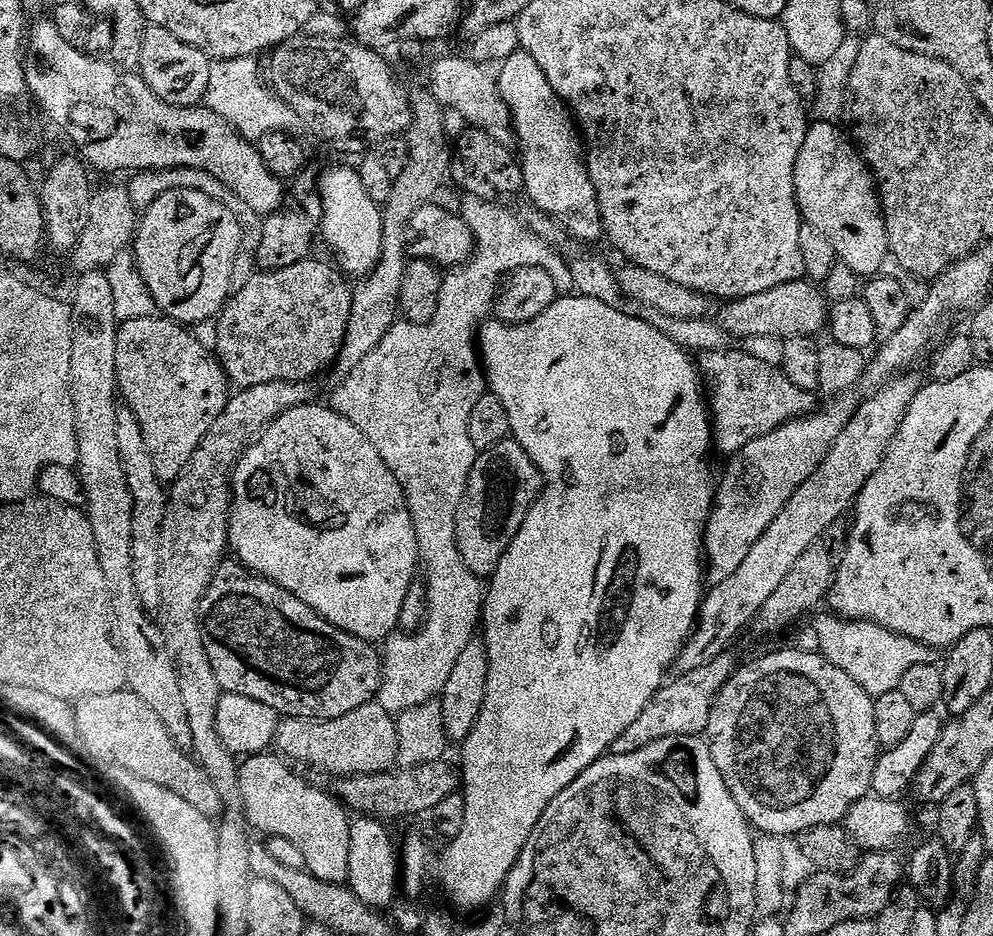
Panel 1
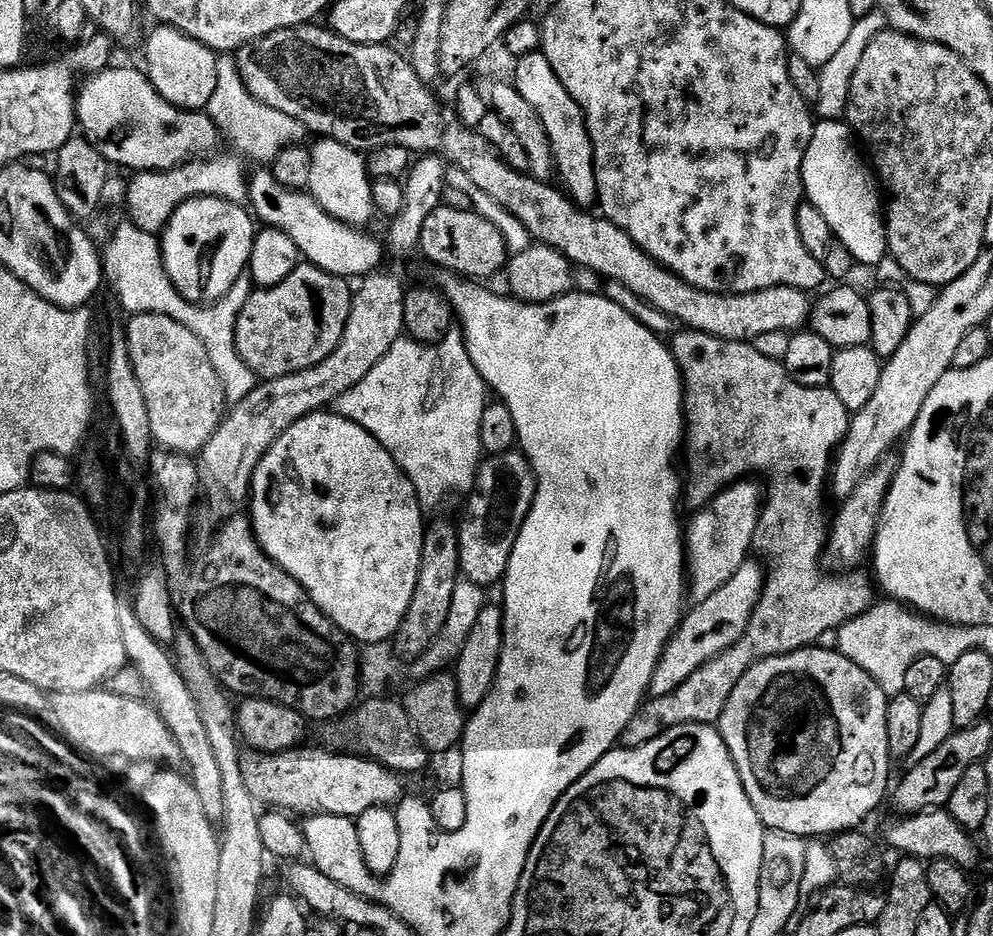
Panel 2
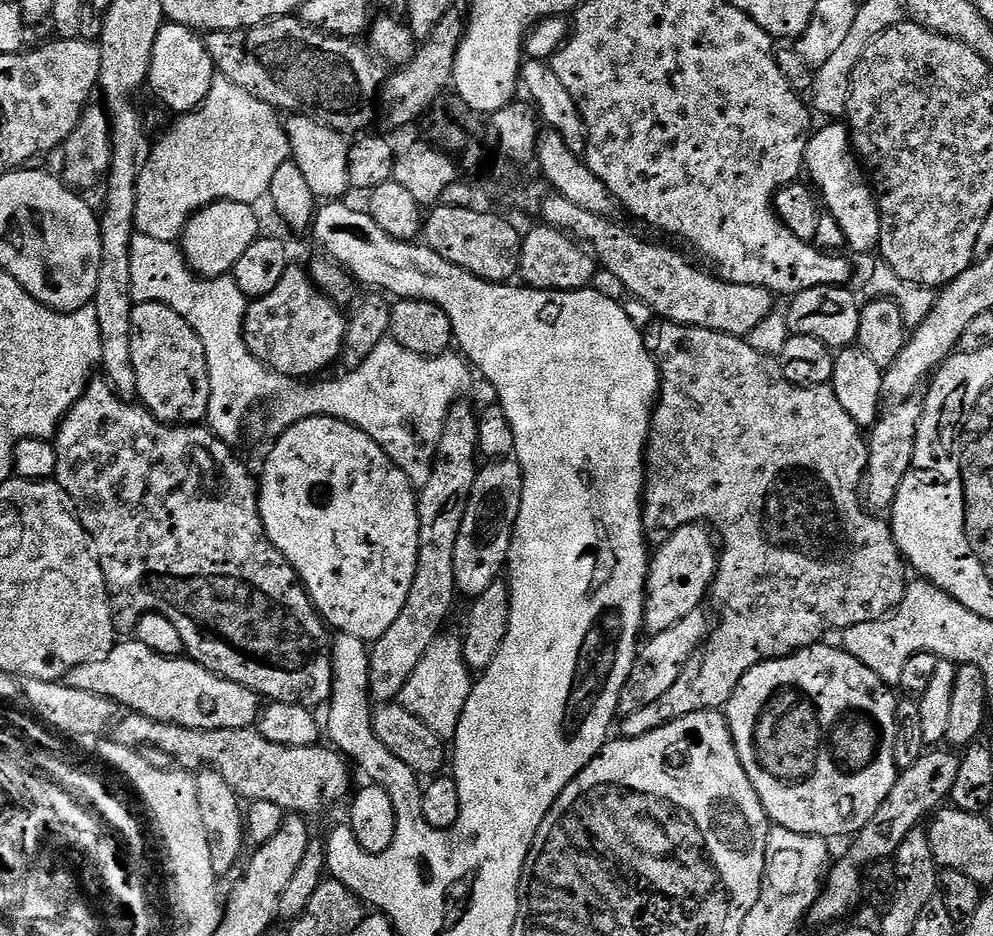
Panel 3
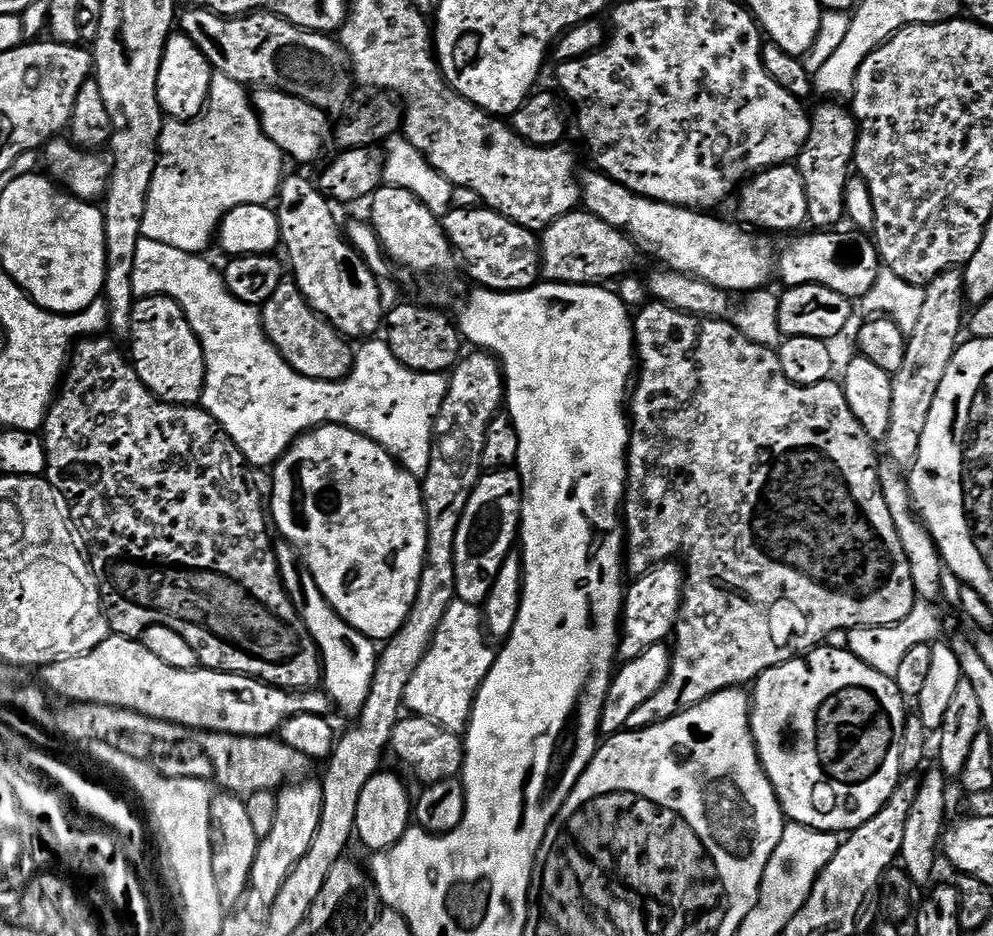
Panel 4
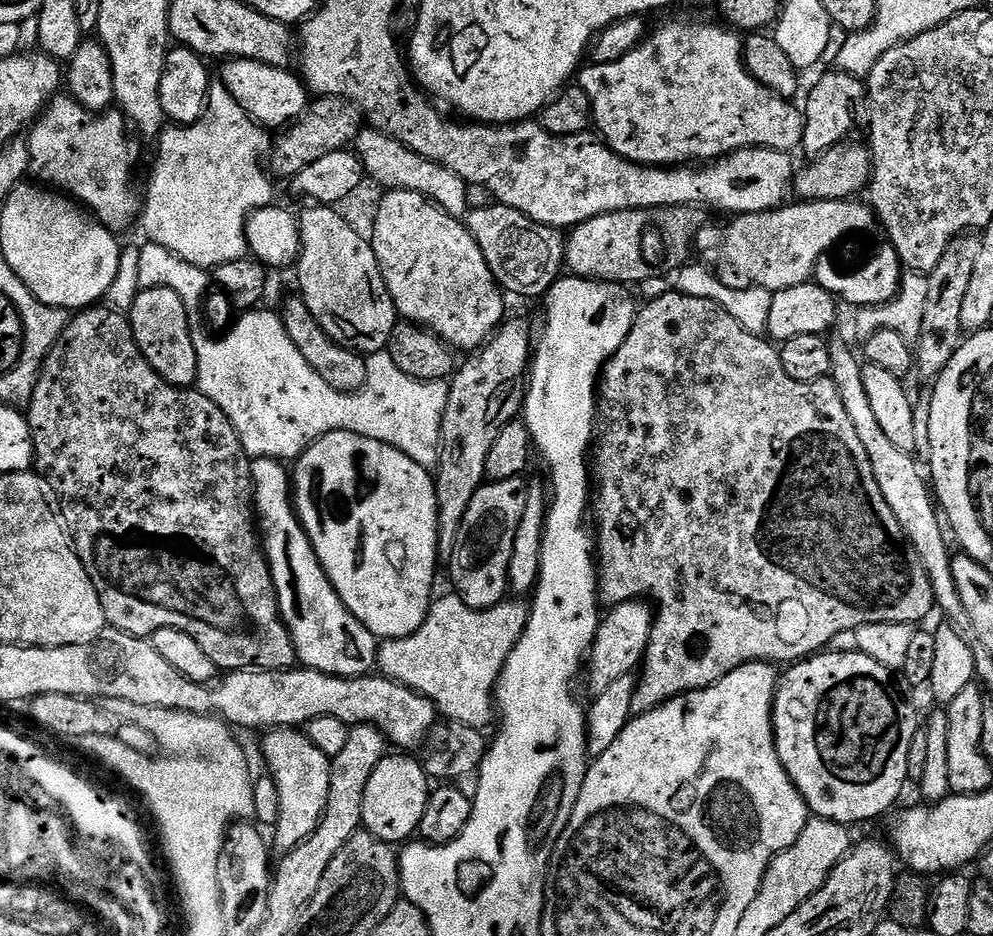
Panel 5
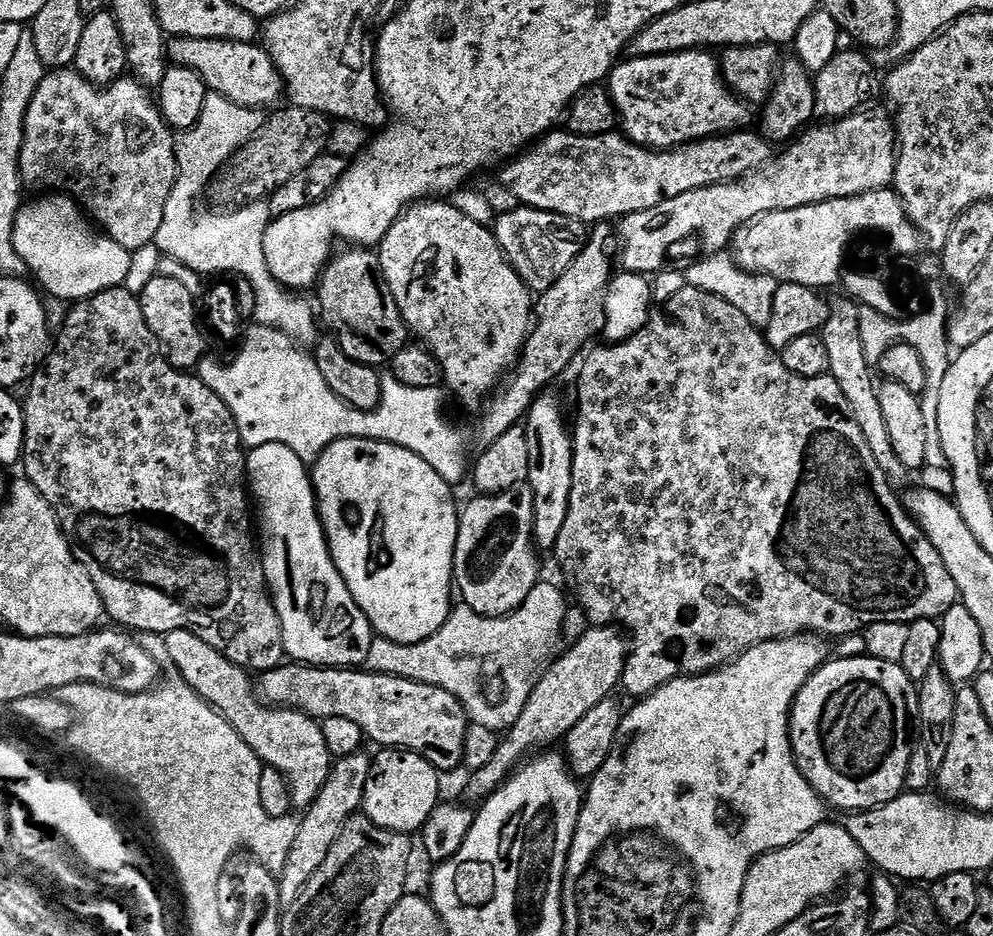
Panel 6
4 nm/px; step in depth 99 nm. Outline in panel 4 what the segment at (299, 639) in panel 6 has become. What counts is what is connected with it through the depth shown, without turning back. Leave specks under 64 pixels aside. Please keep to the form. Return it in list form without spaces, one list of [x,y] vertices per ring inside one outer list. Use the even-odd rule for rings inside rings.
[[[287,542],[275,545],[276,561],[280,567],[280,577],[306,626],[306,630],[314,638],[320,651],[322,665],[322,688],[337,709],[341,708],[351,718],[359,717],[366,706],[366,698],[370,694],[370,682],[374,678],[378,648],[358,630],[354,630],[326,602],[322,590],[314,582],[310,570],[304,565],[304,557],[300,551]]]

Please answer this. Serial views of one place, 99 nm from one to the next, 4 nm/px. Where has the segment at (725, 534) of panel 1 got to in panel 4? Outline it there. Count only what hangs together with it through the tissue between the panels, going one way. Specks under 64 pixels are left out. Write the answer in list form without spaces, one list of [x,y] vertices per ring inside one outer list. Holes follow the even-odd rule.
[[[665,562],[655,564],[650,571],[635,577],[627,585],[618,649],[621,661],[638,658],[638,654],[646,654],[650,646],[665,643],[673,635],[684,601],[684,574],[685,569],[679,563]]]

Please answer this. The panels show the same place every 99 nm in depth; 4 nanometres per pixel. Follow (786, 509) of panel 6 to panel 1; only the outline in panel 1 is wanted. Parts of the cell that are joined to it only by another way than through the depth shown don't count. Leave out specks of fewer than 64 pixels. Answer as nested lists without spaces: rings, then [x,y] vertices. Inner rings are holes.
[[[743,350],[708,352],[698,364],[710,381],[712,435],[719,451],[721,448],[724,452],[739,454],[750,442],[778,430],[778,426],[797,416],[809,415],[817,407],[813,393],[794,386],[780,368],[758,362],[758,358]],[[731,651],[723,652],[714,662],[702,666],[699,670],[680,672],[677,680],[669,679],[664,687],[657,692],[656,697],[642,710],[642,714],[612,743],[610,752],[613,756],[634,754],[650,746],[650,742],[658,742],[671,736],[700,736],[707,733],[710,714],[716,705],[716,699],[721,690],[730,682],[736,673],[738,661],[732,657]]]

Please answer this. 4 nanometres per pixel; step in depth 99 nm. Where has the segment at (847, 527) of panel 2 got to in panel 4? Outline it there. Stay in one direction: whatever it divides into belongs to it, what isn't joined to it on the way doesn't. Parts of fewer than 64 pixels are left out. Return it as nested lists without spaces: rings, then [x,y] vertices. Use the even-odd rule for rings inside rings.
[[[961,269],[943,272],[925,285],[924,293],[926,299],[922,304],[921,317],[918,318],[918,326],[914,326],[908,336],[902,370],[892,376],[893,402],[886,433],[887,459],[897,466],[911,466],[916,463],[922,430],[926,430],[926,418],[930,415],[930,406],[934,406],[934,394],[938,394],[938,386],[942,386],[946,369],[962,343],[960,331],[964,332],[966,328],[966,297]]]

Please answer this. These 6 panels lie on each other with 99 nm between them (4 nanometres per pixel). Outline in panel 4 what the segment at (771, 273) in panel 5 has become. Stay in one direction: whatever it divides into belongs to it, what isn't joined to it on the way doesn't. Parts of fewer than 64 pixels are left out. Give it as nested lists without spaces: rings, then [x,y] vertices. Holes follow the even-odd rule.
[[[592,170],[588,177],[583,177],[582,204],[602,222],[624,233],[643,255],[645,252],[661,260],[665,269],[695,276],[697,280],[707,280],[713,287],[722,288],[729,294],[751,294],[767,285],[764,284],[768,280],[764,263],[772,248],[766,241],[751,236],[756,234],[745,230],[739,223],[727,224],[719,220],[716,214],[704,210],[679,208],[673,204],[648,200],[614,182],[599,170]]]

